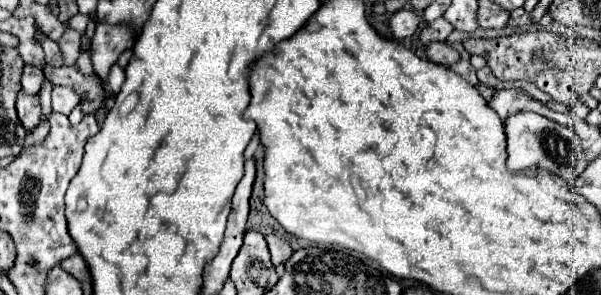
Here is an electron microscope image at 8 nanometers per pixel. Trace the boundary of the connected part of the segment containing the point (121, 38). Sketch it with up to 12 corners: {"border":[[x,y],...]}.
{"border":[[106,23],[92,37],[92,67],[108,83],[110,67],[132,49],[130,27]]}

